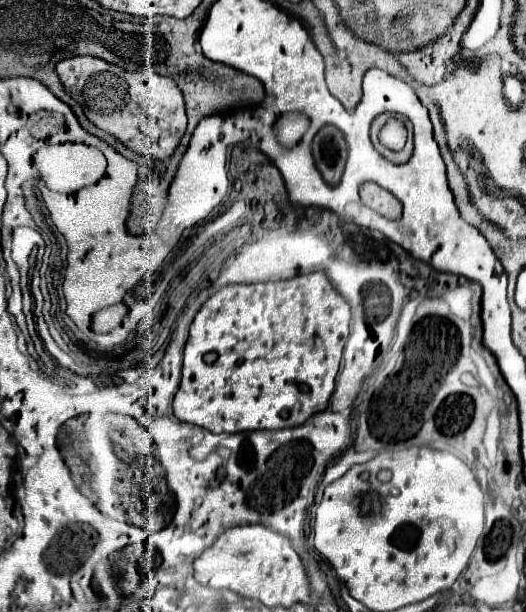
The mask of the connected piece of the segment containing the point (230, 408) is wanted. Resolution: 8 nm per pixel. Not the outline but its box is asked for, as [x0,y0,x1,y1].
[174,272,350,434]

